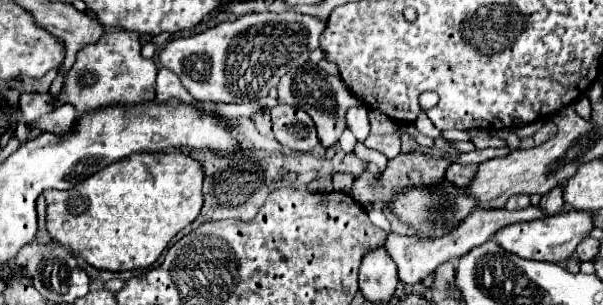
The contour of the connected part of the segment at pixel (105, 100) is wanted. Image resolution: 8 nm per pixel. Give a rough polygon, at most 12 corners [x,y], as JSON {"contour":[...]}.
{"contour":[[103,32],[77,52],[63,90],[29,92],[25,120],[155,100],[141,34]]}

